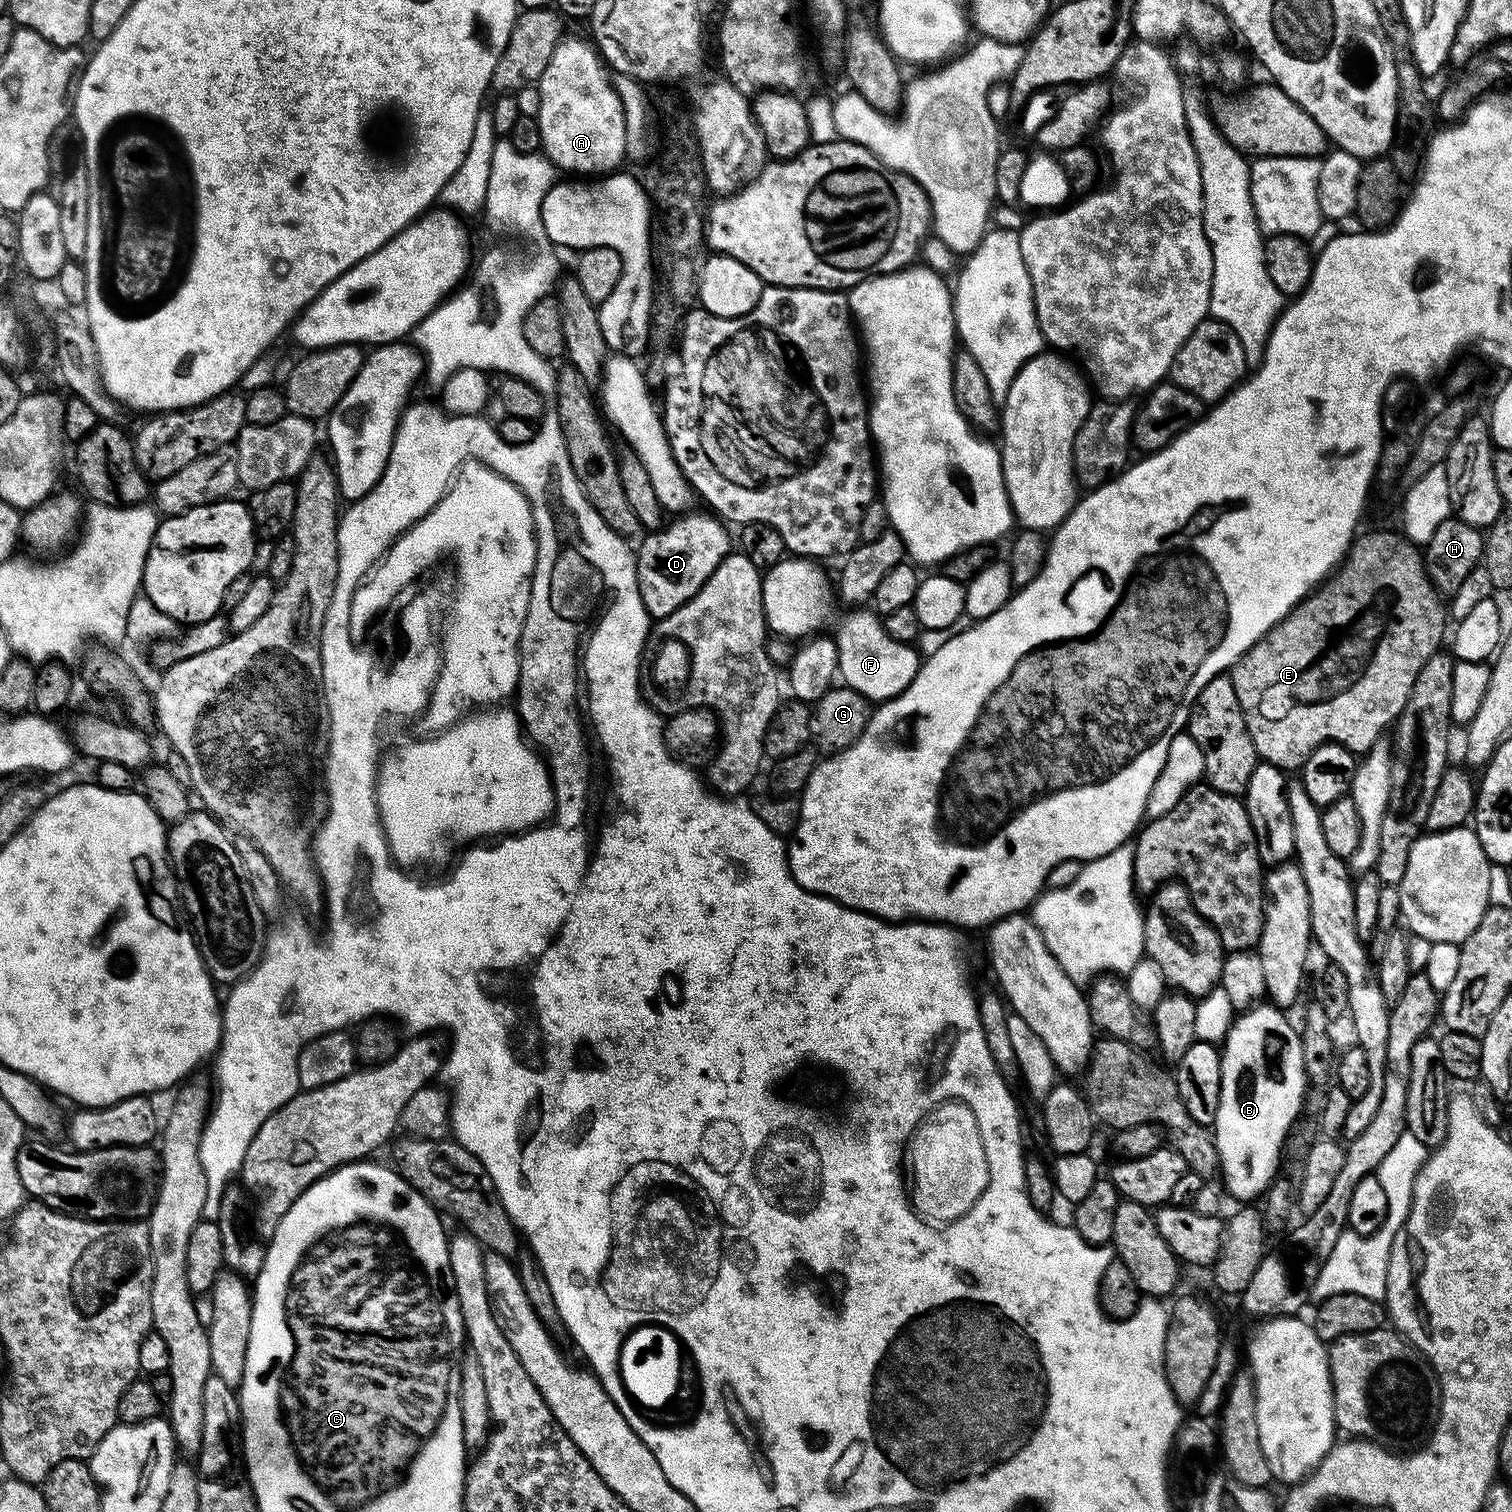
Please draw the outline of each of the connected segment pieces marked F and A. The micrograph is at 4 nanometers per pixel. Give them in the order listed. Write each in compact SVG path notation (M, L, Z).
M852 610L852 613L841 622L834 633L834 641L837 646L837 658L839 660L838 676L847 687L858 690L869 702L883 702L893 700L918 674L922 663L922 656L911 643L896 641L884 628L884 621L875 611L860 612L864 610Z
M567 40L556 45L554 54L549 58L538 81L541 98L538 121L542 152L560 170L565 168L568 172L608 174L619 169L620 159L625 159L626 156L623 104L610 76L608 80L608 72L604 69L605 61L597 49L584 40Z

